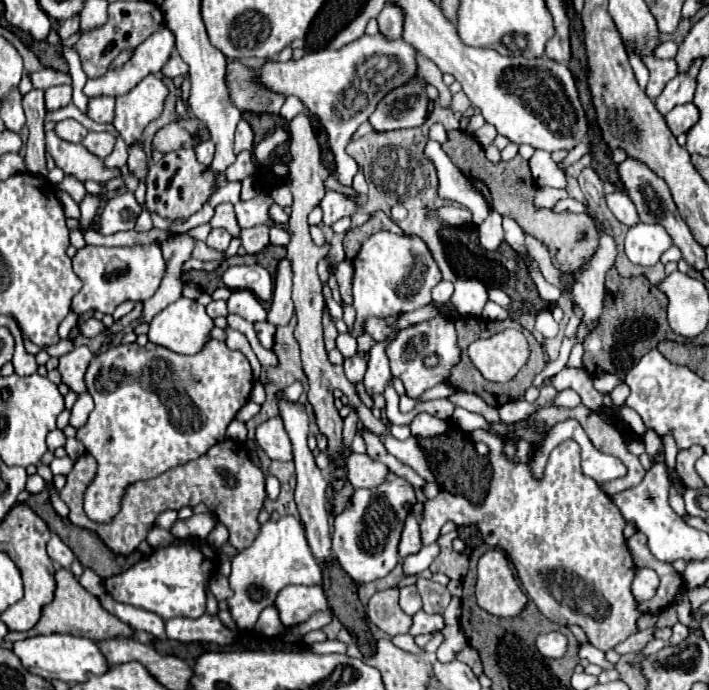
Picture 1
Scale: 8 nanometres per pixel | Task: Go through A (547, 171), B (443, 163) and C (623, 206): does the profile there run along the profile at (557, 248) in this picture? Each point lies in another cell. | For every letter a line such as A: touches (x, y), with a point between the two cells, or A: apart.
A: touches (531, 174)
B: touches (465, 176)
C: apart

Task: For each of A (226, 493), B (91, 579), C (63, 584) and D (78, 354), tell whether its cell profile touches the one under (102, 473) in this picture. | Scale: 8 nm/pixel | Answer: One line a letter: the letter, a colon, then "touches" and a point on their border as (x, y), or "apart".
A: touches (133, 483)
B: apart
C: apart
D: touches (85, 373)

